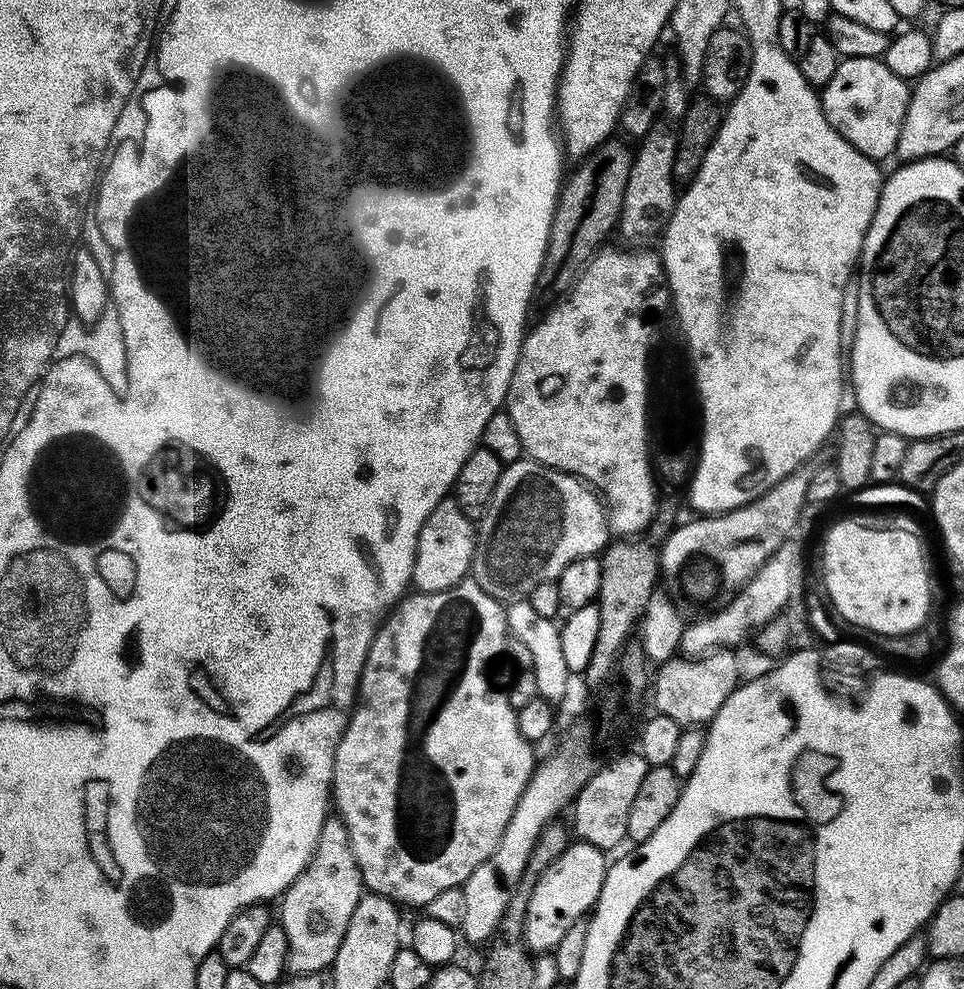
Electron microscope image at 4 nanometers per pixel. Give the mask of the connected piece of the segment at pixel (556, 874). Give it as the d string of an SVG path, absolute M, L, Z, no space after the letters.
M583 842L569 843L568 849L538 878L532 887L532 893L526 906L524 919L524 941L528 943L528 951L533 954L548 954L562 942L566 930L574 926L574 922L585 919L595 909L596 901L608 873L610 863L605 849L595 848Z

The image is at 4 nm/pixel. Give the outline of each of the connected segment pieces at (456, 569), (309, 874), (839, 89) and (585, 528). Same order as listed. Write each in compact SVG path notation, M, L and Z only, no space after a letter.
M463 511L443 512L433 515L424 523L424 531L420 533L420 540L416 544L416 561L412 567L411 583L416 592L450 590L465 579L472 568L473 551L478 544L473 522L471 524L463 516Z
M339 818L325 820L308 864L278 900L278 922L282 930L286 930L288 943L289 973L323 973L331 969L338 946L342 946L350 914L354 914L354 906L358 906L365 892L364 879L350 846L348 828Z
M880 58L841 59L834 78L822 90L824 113L830 126L865 158L877 162L884 162L895 153L909 99L909 81L898 78Z
M548 470L531 475L501 508L493 533L483 545L483 563L474 569L476 583L495 600L525 599L542 582L554 582L578 558L599 557L610 543L601 497L569 472Z

